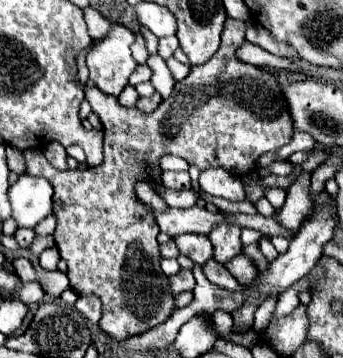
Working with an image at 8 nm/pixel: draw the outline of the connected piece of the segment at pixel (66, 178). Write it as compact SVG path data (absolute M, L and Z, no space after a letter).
M228 18L218 52L206 64L194 66L182 82L176 82L170 98L166 98L154 112L142 112L134 106L126 108L116 96L108 96L98 88L86 88L86 100L104 126L104 160L100 166L89 167L88 170L56 170L42 152L24 152L26 174L42 176L54 186L54 240L60 256L68 262L70 288L78 294L96 294L102 300L100 328L116 340L126 340L154 328L166 322L176 310L176 296L170 290L170 278L160 268L160 246L156 240L160 232L158 224L150 212L142 212L134 194L134 182L146 180L142 176L146 164L158 164L160 156L176 154L188 160L188 164L196 164L200 170L220 166L236 176L246 176L256 168L256 160L262 154L278 150L292 140L294 122L276 76L260 66L252 66L236 58L236 50L246 40L244 30L246 24L242 20Z

